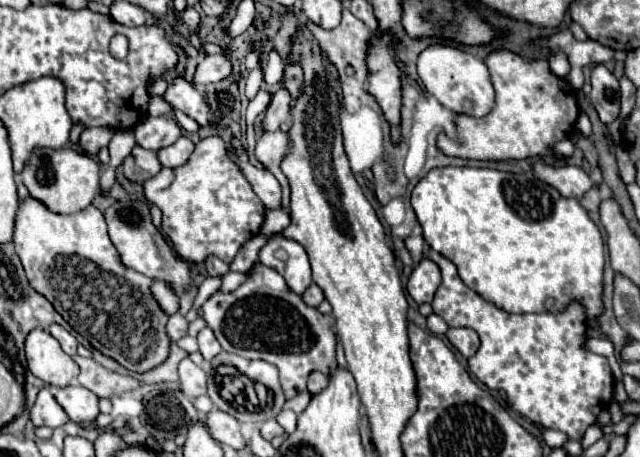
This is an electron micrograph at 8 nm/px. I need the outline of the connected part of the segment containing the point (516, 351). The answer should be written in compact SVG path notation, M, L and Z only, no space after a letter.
M429 249L423 253L441 267L443 283L433 299L433 313L445 319L449 327L469 327L481 335L479 351L467 359L469 373L475 375L489 389L505 391L513 411L529 417L535 423L541 423L551 429L563 431L569 439L581 441L589 425L595 423L597 415L609 407L613 393L613 375L607 357L583 351L585 341L585 309L579 303L571 303L563 313L535 313L535 315L513 315L499 307L493 307L489 301L481 299L471 291L459 277L457 267L437 251Z

